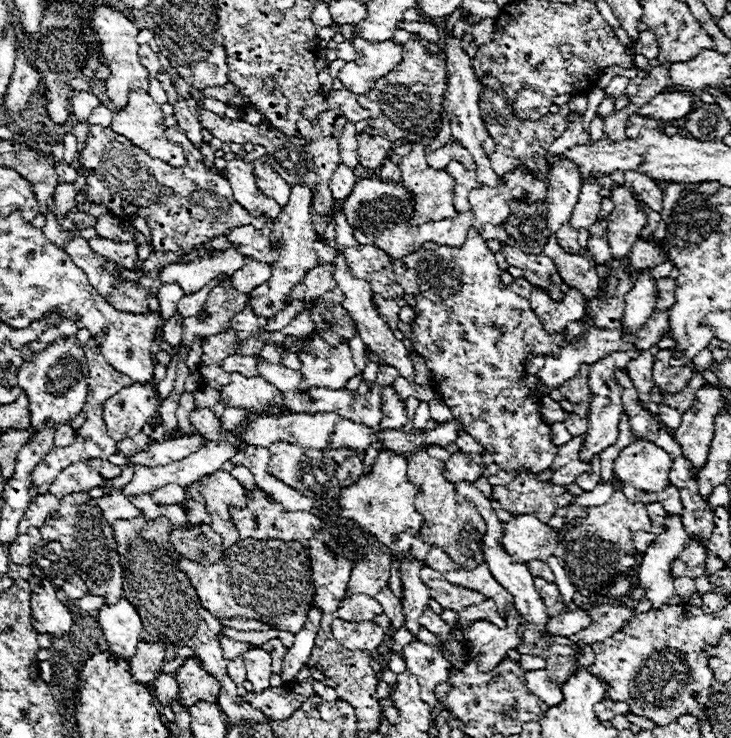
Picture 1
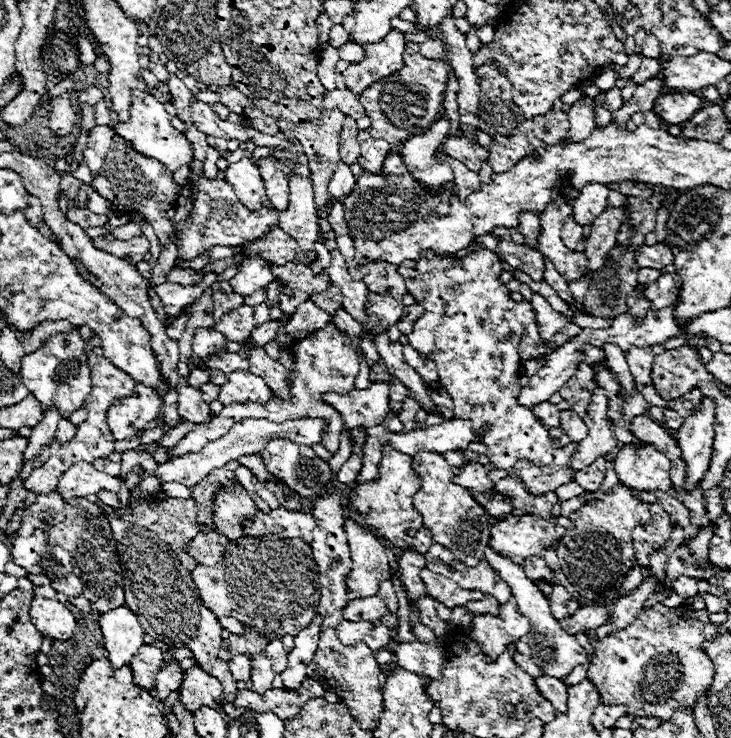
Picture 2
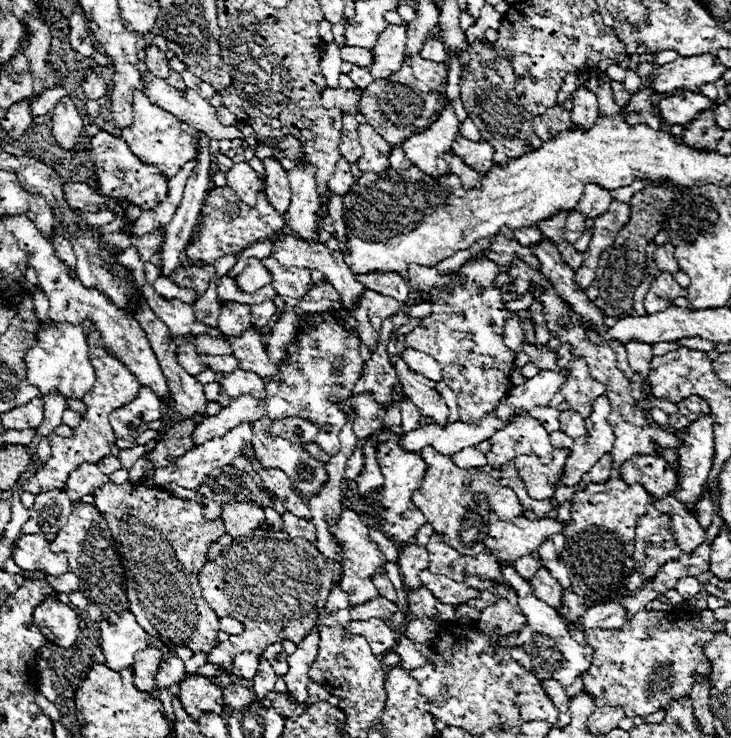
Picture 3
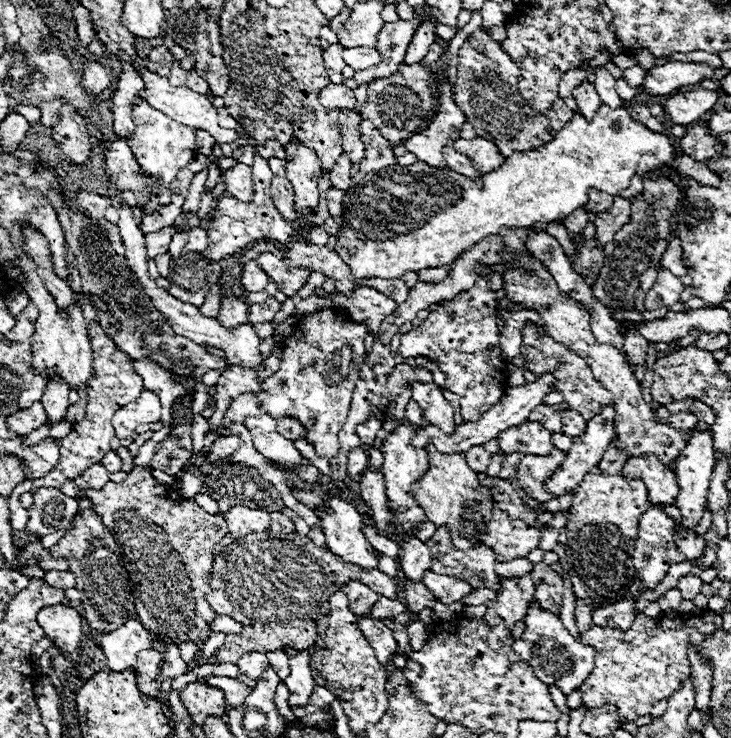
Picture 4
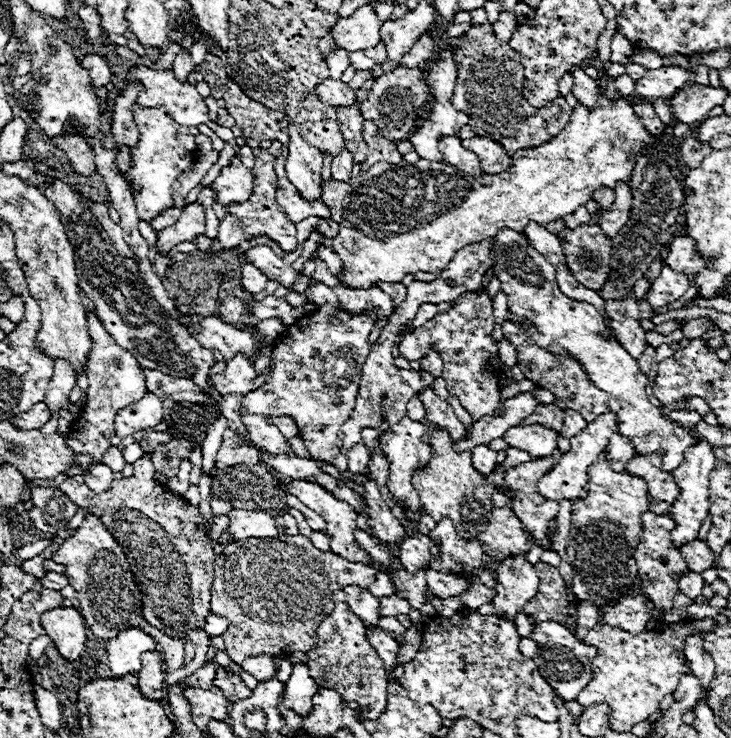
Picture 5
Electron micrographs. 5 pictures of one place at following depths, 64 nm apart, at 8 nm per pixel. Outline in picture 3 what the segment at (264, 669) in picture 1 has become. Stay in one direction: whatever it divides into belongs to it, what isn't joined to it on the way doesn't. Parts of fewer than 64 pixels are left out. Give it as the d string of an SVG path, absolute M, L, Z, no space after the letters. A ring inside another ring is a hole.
M264 658L264 664L260 664L260 672L254 676L254 696L257 698L257 702L254 704L254 708L265 708L260 706L259 701L264 700L270 692L274 692L274 684L276 684L278 676L274 674L270 662Z

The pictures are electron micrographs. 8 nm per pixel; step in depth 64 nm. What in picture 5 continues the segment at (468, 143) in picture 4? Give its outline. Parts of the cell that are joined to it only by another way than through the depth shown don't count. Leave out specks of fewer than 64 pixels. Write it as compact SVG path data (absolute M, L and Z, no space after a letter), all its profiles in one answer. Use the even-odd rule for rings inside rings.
M474 136L470 140L464 140L464 148L476 152L482 160L484 172L500 172L504 168L512 166L512 156L494 140L484 136Z

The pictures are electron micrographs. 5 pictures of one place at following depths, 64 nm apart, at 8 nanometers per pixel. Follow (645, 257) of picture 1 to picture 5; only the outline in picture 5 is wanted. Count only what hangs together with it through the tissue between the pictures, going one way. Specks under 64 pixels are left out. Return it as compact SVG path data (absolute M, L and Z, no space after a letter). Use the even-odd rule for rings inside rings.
M678 236L670 244L670 254L666 258L666 264L670 268L676 268L676 272L688 272L688 276L692 276L706 268L708 258L704 258L696 250L696 242L690 236Z

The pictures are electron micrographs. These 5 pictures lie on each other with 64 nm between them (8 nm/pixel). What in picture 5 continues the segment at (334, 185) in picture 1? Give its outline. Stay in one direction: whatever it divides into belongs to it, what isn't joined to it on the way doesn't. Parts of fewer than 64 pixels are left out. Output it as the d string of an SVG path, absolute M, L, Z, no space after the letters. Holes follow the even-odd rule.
M344 148L342 152L338 152L332 160L332 178L336 180L350 180L350 172L354 166L354 158L352 154Z

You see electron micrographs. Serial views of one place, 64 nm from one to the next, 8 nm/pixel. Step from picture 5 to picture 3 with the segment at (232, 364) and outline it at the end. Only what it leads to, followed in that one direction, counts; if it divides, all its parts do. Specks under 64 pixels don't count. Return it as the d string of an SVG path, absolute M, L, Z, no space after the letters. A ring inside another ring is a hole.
M236 368L230 374L224 374L220 388L222 388L222 396L230 400L234 400L240 394L250 394L260 400L264 398L264 380L258 374L246 372L240 368Z

